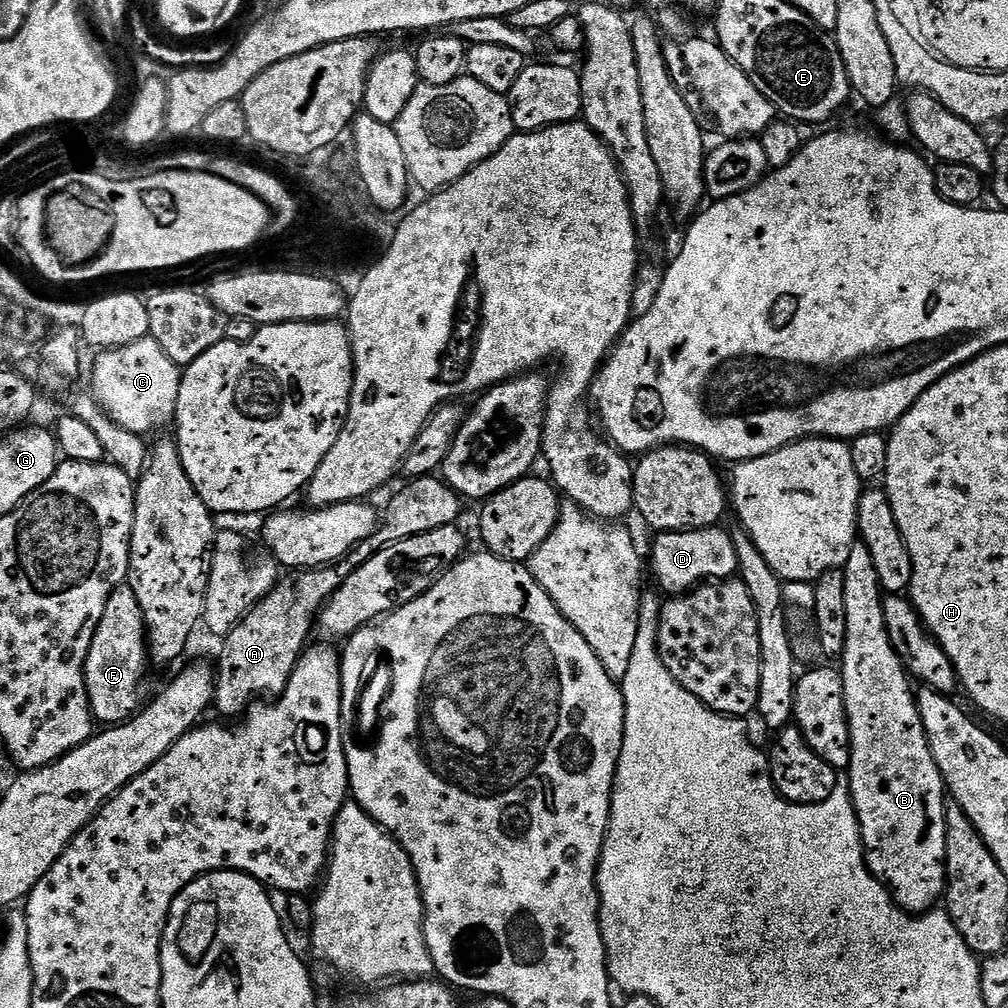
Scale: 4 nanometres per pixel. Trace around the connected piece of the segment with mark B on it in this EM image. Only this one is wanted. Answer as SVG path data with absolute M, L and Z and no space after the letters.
M863 542L852 545L850 558L846 558L842 569L846 578L846 638L844 639L844 652L838 661L838 671L842 678L844 687L844 701L846 702L846 718L848 719L848 729L850 730L850 762L846 769L846 779L848 791L852 794L852 805L856 811L856 817L860 823L860 837L864 843L864 861L867 862L872 877L879 880L892 895L892 901L897 904L903 912L913 914L923 914L931 912L941 903L946 887L946 789L944 779L934 762L934 754L930 754L930 746L926 738L926 730L922 726L920 711L916 705L913 685L910 677L904 671L904 663L898 658L894 646L890 642L890 634L886 634L886 618L884 617L884 598L885 593L880 587L878 570L874 570L874 558L870 558L870 550Z

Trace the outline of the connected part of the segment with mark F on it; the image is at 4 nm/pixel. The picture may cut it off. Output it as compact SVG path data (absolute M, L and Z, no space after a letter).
M125 582L110 594L102 622L98 622L98 630L86 654L86 694L92 707L92 719L97 725L123 724L140 711L140 683L144 680L147 668L150 668L150 657L144 631L144 615L138 606L138 598L134 598L134 590Z

